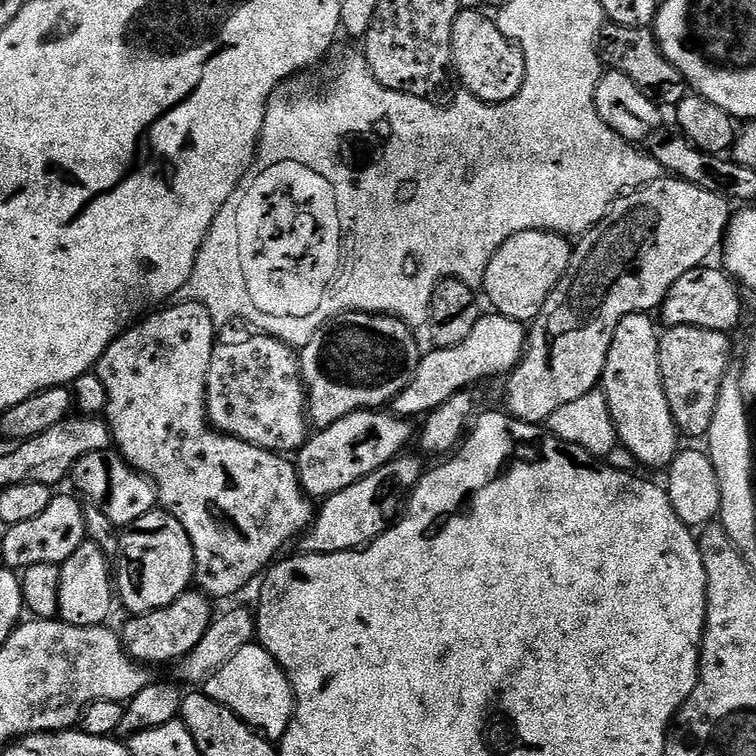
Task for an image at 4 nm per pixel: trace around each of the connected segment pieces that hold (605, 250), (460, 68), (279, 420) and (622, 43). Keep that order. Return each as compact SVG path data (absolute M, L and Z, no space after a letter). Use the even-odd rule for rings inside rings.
M675 178L655 180L644 188L633 191L631 194L625 194L619 200L615 200L607 214L590 231L584 233L575 241L570 266L566 270L566 274L562 274L562 278L558 282L558 286L554 286L550 298L546 298L546 306L542 306L542 310L537 314L534 323L527 329L524 357L506 376L508 385L504 388L504 400L508 403L506 405L507 411L515 416L517 420L527 424L543 425L554 414L554 410L582 398L582 394L597 391L598 385L604 379L606 354L610 350L610 342L614 342L614 330L618 326L618 322L622 322L622 318L626 318L630 314L638 314L639 312L655 313L660 305L664 303L666 294L670 294L670 286L674 286L674 282L678 282L678 278L682 278L682 274L690 274L690 270L707 265L711 261L708 259L711 258L712 251L715 248L717 251L723 245L724 234L728 231L728 221L730 219L728 208L730 208L729 201L725 200L723 196L710 194L710 190L702 190L702 186L694 186L690 182Z
M461 10L456 15L454 34L452 35L452 68L454 76L461 80L463 91L469 92L478 100L485 100L488 104L504 104L522 90L524 81L524 53L507 40L505 29L498 27L491 15L483 16L480 10Z
M267 334L255 335L248 336L245 340L236 340L233 344L220 342L213 347L204 399L208 423L217 432L271 452L299 453L310 435L306 389L304 377L300 374L300 361L297 353L283 340L276 340Z
M611 22L605 23L598 37L598 51L601 61L611 71L626 74L634 86L638 86L655 104L675 106L684 101L690 89L684 83L682 74L662 54L660 44L656 40L655 31L651 27L631 28L618 26Z

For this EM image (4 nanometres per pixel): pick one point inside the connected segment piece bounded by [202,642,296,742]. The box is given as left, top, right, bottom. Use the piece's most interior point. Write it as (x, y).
(252, 685)

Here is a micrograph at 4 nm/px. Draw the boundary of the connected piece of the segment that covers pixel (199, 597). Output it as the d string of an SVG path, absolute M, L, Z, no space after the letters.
M189 590L174 598L174 602L170 602L170 606L162 610L154 610L141 616L129 615L124 624L124 632L122 631L124 651L129 658L145 666L168 664L171 660L179 662L194 650L194 646L198 646L198 642L202 642L214 619L212 607L213 601L203 592Z

